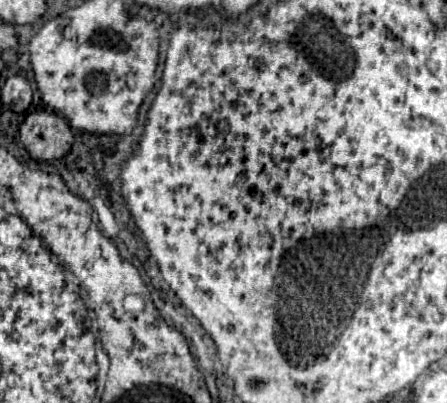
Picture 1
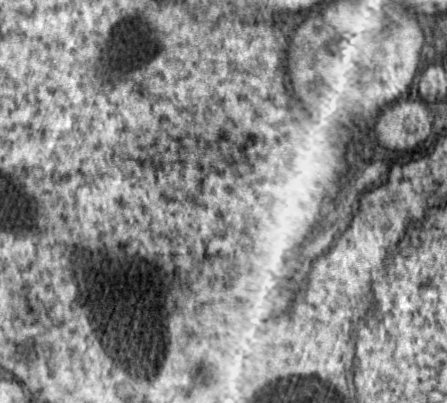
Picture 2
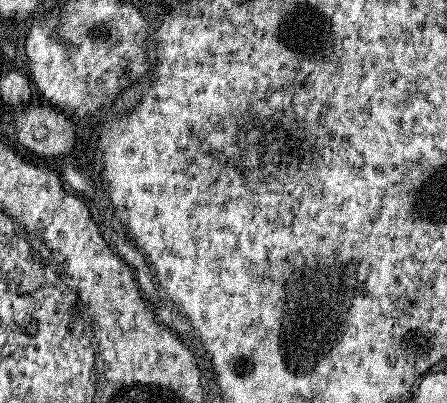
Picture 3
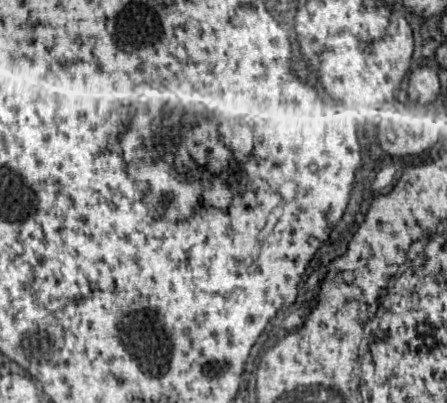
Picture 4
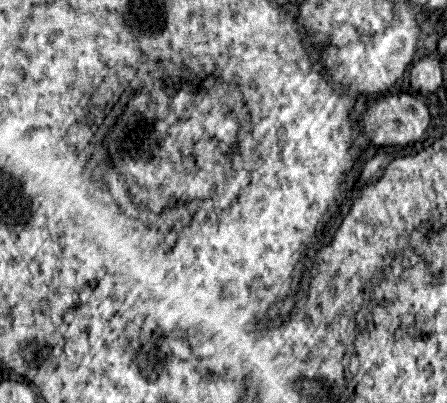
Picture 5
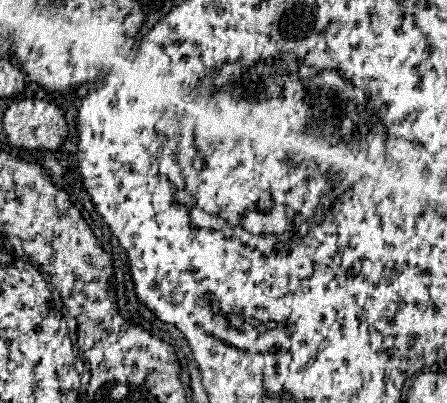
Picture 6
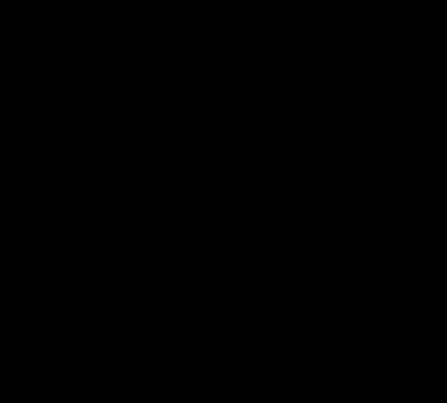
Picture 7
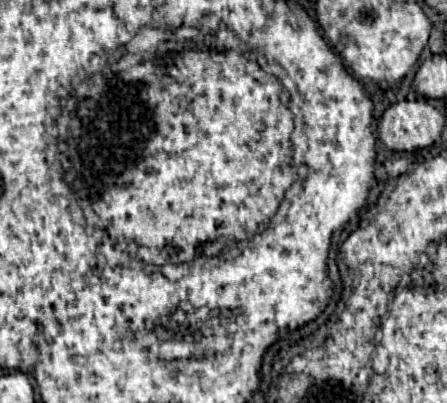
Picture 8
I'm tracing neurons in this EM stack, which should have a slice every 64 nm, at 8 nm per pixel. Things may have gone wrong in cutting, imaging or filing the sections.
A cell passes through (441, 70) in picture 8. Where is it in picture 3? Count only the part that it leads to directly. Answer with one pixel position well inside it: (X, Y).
(14, 89)

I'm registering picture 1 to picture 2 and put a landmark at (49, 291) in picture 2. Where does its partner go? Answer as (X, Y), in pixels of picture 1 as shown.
(394, 283)

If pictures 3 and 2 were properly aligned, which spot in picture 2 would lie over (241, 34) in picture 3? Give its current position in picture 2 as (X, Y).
(202, 42)

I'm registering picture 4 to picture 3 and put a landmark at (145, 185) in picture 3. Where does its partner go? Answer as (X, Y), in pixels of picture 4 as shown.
(310, 186)

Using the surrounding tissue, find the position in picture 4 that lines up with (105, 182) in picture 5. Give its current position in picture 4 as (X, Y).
(122, 190)

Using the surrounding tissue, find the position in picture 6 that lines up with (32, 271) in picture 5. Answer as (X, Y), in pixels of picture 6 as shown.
(415, 261)

